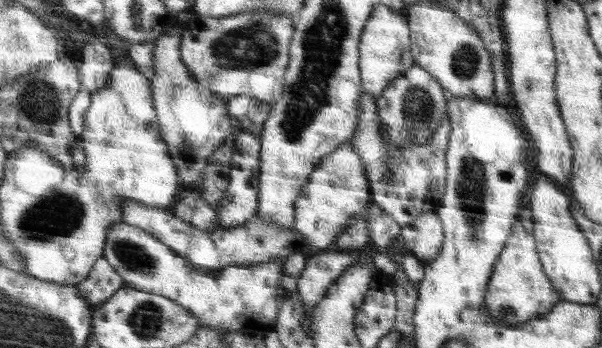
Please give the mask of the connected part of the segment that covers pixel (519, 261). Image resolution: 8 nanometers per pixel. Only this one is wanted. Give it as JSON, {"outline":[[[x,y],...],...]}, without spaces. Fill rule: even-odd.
{"outline":[[[521,223],[515,224],[515,236],[511,236],[507,252],[499,256],[499,264],[494,266],[486,296],[487,312],[497,317],[505,326],[516,326],[534,319],[539,314],[547,314],[557,302],[562,301],[542,266],[534,235],[523,234],[523,230],[525,229]]]}

